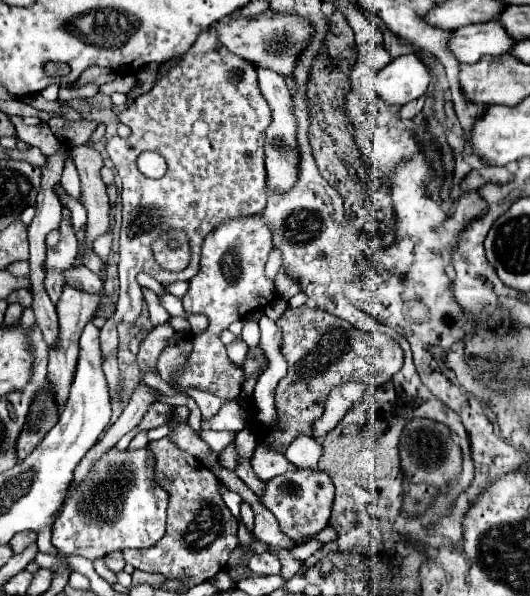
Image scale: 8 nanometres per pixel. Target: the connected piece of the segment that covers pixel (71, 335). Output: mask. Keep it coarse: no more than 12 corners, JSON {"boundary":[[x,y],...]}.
{"boundary":[[64,286],[56,304],[58,340],[48,380],[62,406],[78,360],[78,334],[100,304],[98,294]]}

